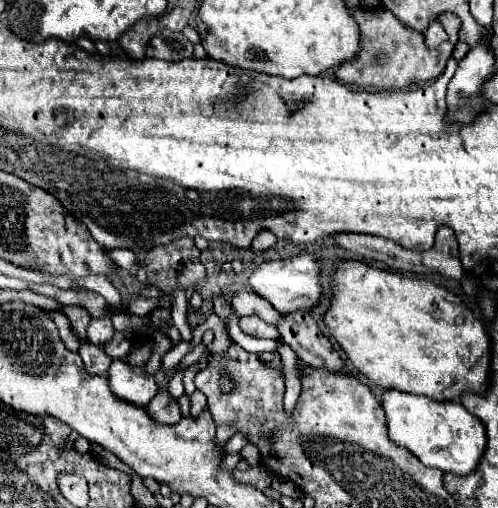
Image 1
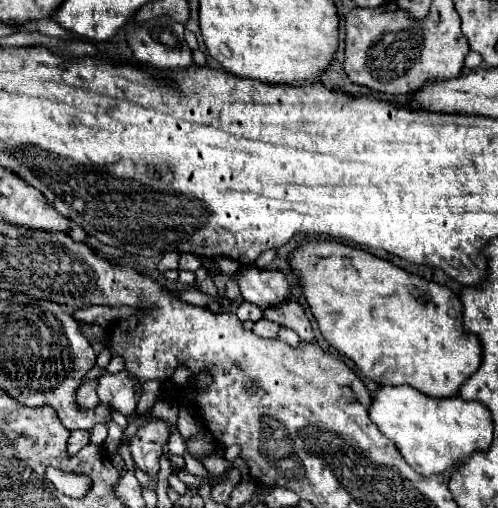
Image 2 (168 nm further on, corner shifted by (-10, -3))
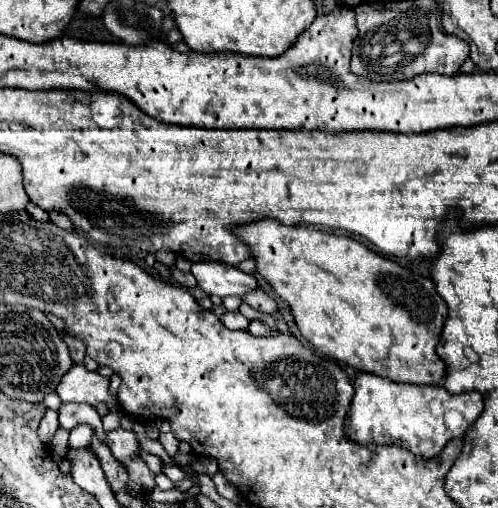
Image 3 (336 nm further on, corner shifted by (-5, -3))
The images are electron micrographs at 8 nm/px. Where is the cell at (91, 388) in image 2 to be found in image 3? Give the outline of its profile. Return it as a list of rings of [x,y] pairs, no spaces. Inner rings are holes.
[[[61,404],[59,406],[59,426],[71,430],[77,424],[89,424],[97,430],[99,438],[103,440],[103,424],[97,410],[89,404]]]

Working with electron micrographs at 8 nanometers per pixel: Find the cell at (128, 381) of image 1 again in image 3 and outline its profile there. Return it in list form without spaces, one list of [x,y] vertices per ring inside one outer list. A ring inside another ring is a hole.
[[[73,364],[55,388],[55,394],[63,404],[67,402],[85,402],[97,406],[99,402],[107,402],[109,410],[121,410],[117,398],[109,394],[109,380],[99,372],[89,372],[83,364]]]

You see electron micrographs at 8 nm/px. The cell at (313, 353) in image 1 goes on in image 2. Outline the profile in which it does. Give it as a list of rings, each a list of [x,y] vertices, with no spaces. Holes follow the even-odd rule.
[[[288,300],[276,308],[266,308],[266,318],[284,326],[284,328],[290,328],[294,330],[302,342],[308,342],[308,344],[316,344],[316,334],[312,330],[312,322],[310,318],[306,316],[302,304],[298,304],[296,300]]]

